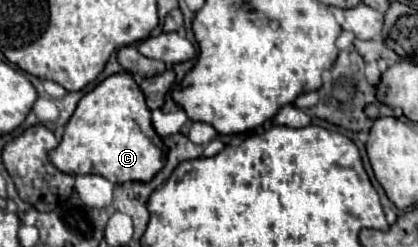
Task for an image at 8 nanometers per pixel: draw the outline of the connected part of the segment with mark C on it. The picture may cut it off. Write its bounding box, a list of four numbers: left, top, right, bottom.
[49,72,165,184]

